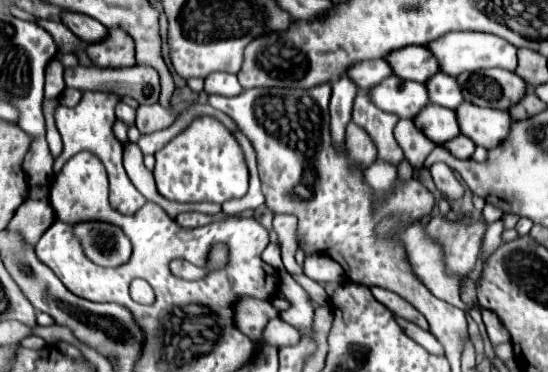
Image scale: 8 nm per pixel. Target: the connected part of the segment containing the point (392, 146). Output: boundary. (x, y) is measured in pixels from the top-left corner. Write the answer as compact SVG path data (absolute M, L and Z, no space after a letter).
M358 89L358 95L354 99L354 109L352 109L352 121L374 139L374 143L378 147L378 159L386 159L394 165L400 163L400 159L404 155L392 135L392 129L394 129L394 123L398 121L398 117L378 109L370 101L366 89Z

